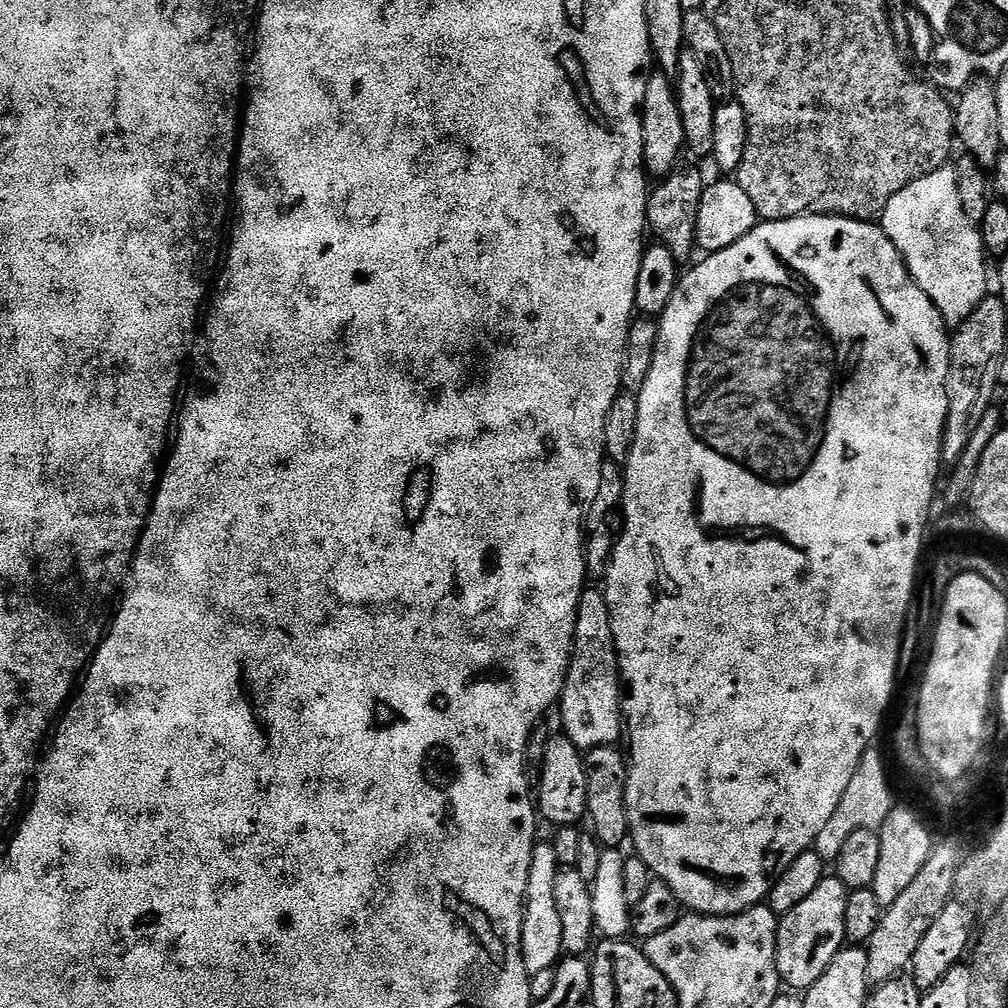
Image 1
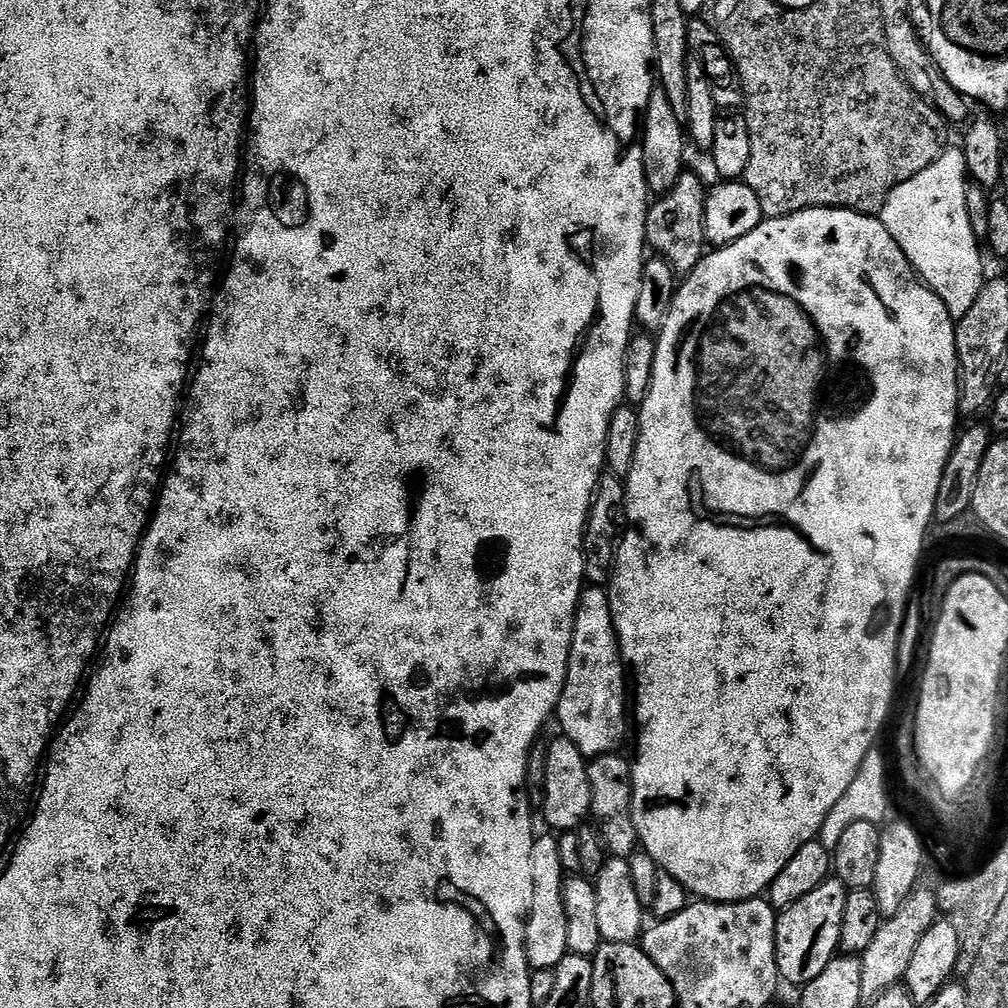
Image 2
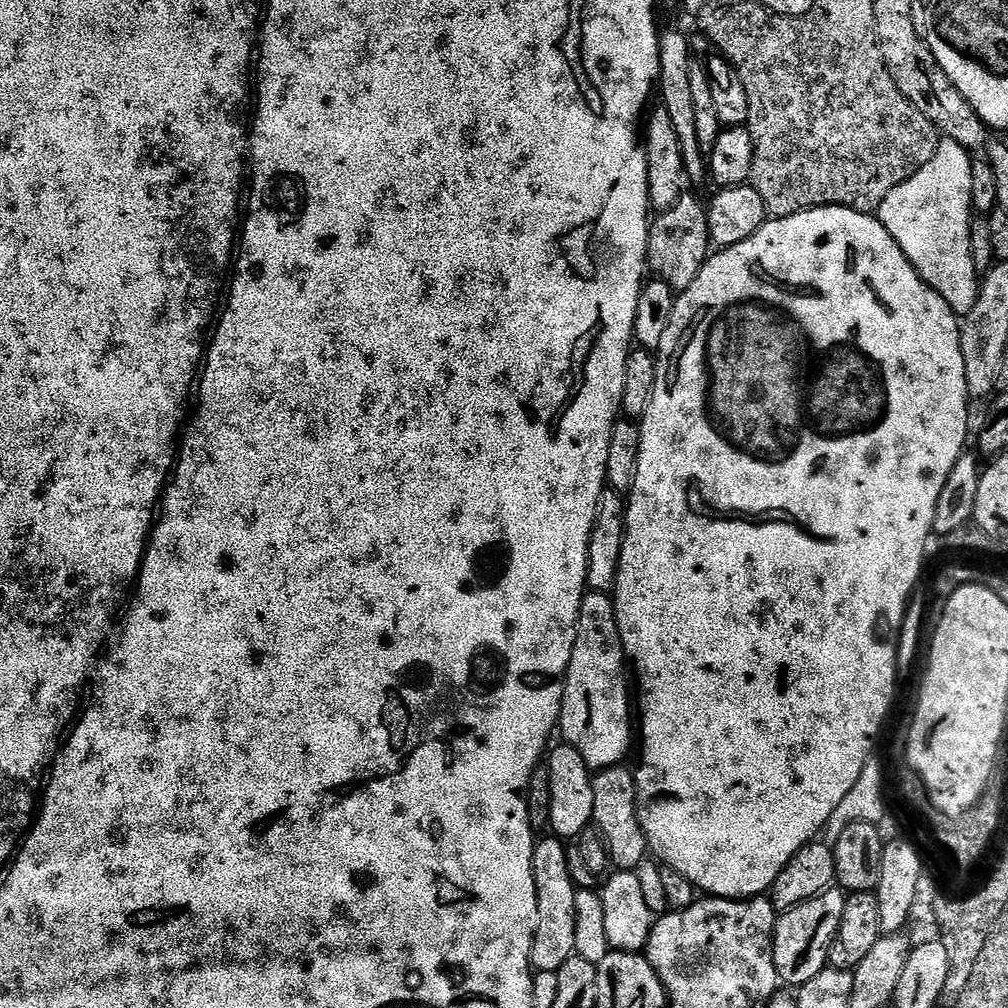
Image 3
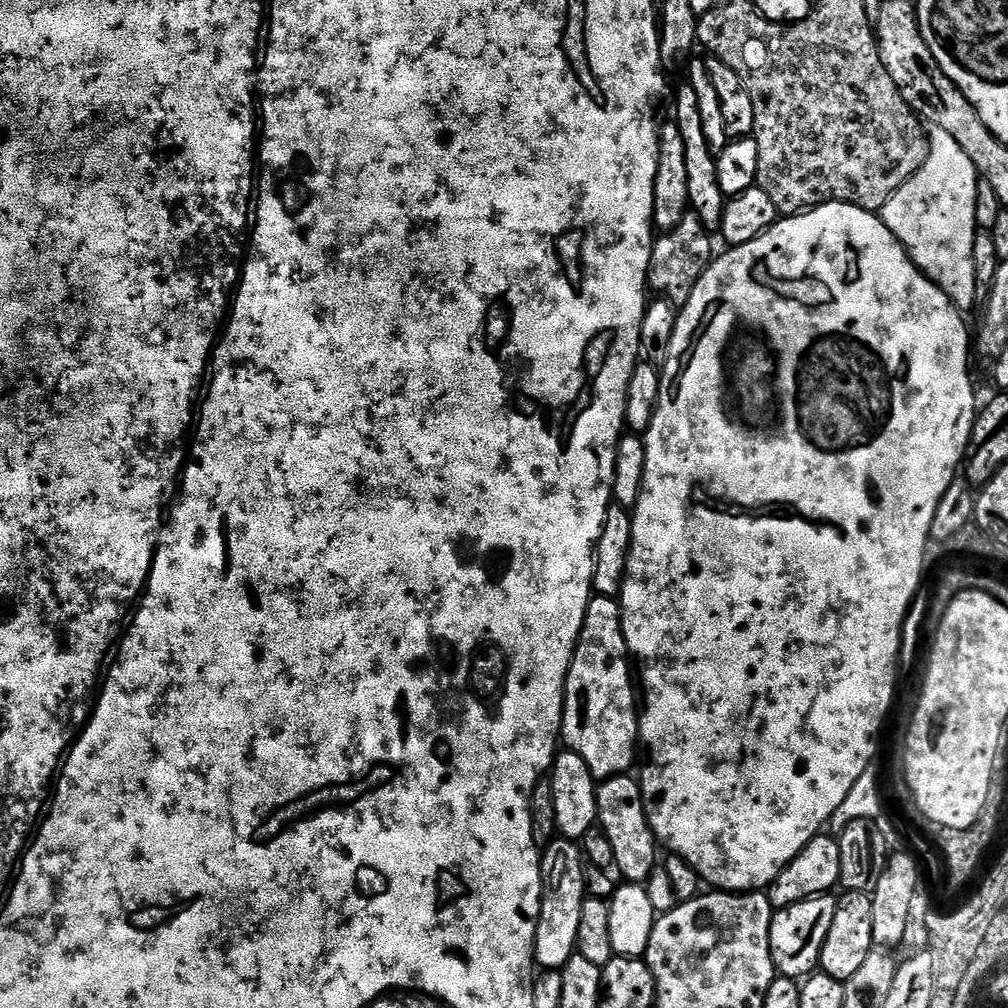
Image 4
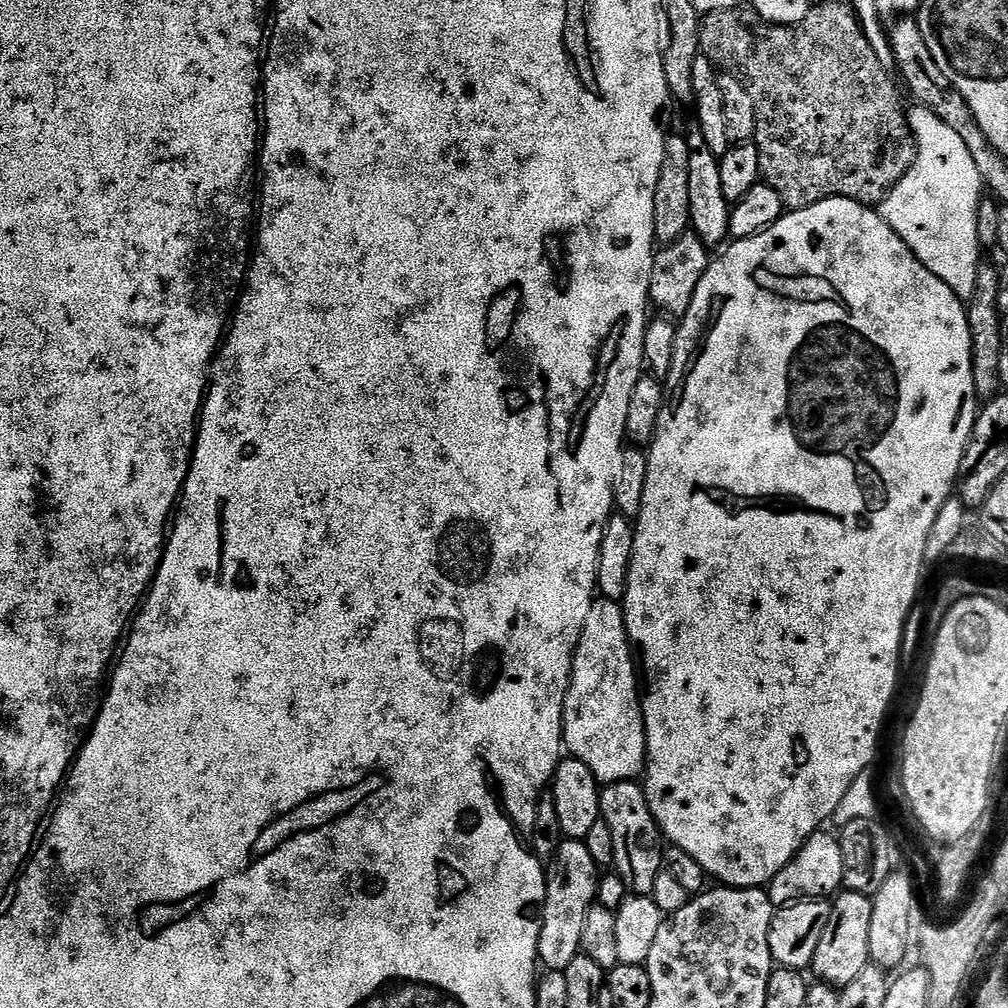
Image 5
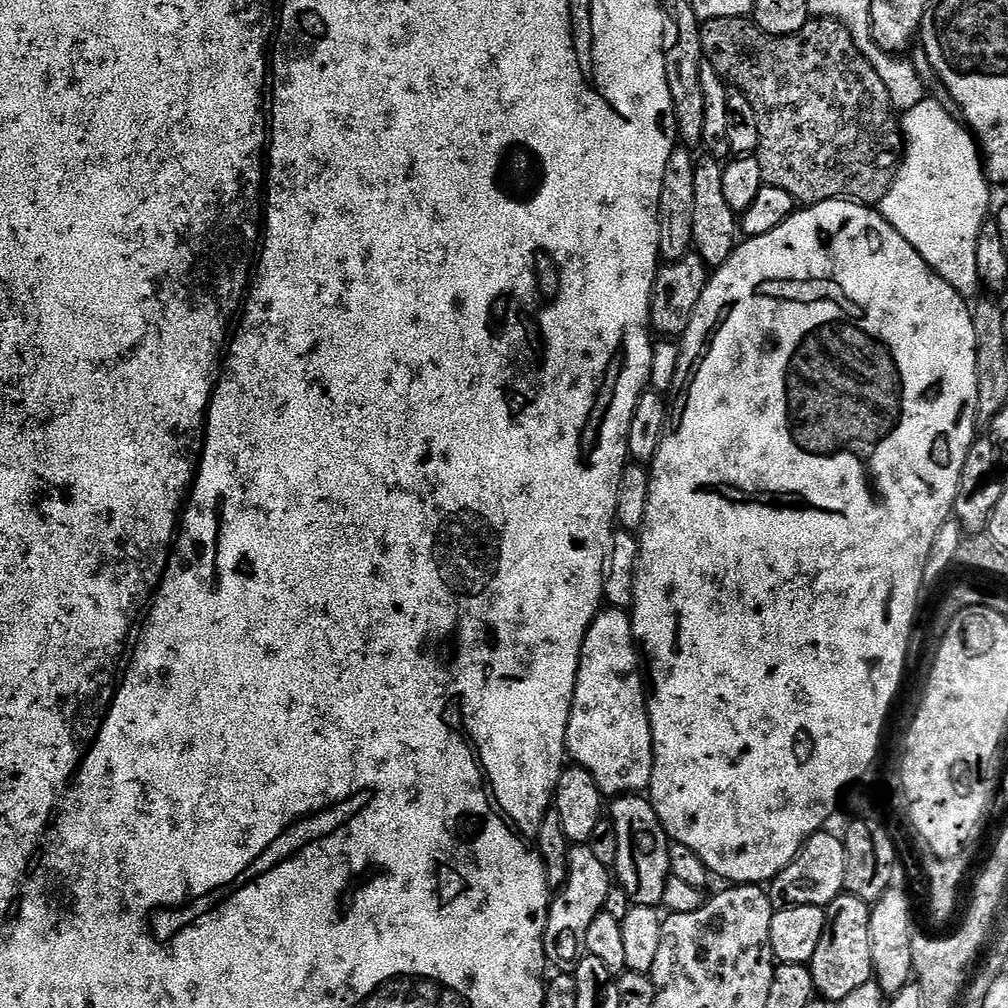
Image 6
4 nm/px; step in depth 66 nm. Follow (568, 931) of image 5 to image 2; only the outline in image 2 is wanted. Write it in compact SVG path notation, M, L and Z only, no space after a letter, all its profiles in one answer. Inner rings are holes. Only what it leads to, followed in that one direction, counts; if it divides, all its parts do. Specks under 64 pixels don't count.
M537 835L530 850L530 878L534 882L534 898L528 923L524 925L524 949L528 951L529 965L535 970L555 970L558 962L569 955L566 942L566 906L564 905L564 860L560 857L557 837Z

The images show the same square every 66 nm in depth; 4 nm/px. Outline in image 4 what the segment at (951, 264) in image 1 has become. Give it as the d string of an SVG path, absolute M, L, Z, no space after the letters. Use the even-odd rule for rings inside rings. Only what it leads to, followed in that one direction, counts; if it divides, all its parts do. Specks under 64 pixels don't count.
M929 127L928 157L923 166L886 202L882 219L898 242L952 303L961 310L976 308L974 242L977 232L974 216L978 177L966 150L954 142L946 130Z

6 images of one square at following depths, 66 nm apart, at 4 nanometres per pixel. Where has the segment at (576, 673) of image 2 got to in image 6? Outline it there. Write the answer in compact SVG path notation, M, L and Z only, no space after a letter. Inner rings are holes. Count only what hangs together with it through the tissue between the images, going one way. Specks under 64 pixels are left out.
M605 607L588 627L586 638L582 642L574 702L566 730L566 746L571 763L588 771L590 778L594 778L600 795L605 798L643 793L652 781L654 746L648 717L646 680L642 675L642 656L638 651L636 637L632 635L632 617L625 609Z

